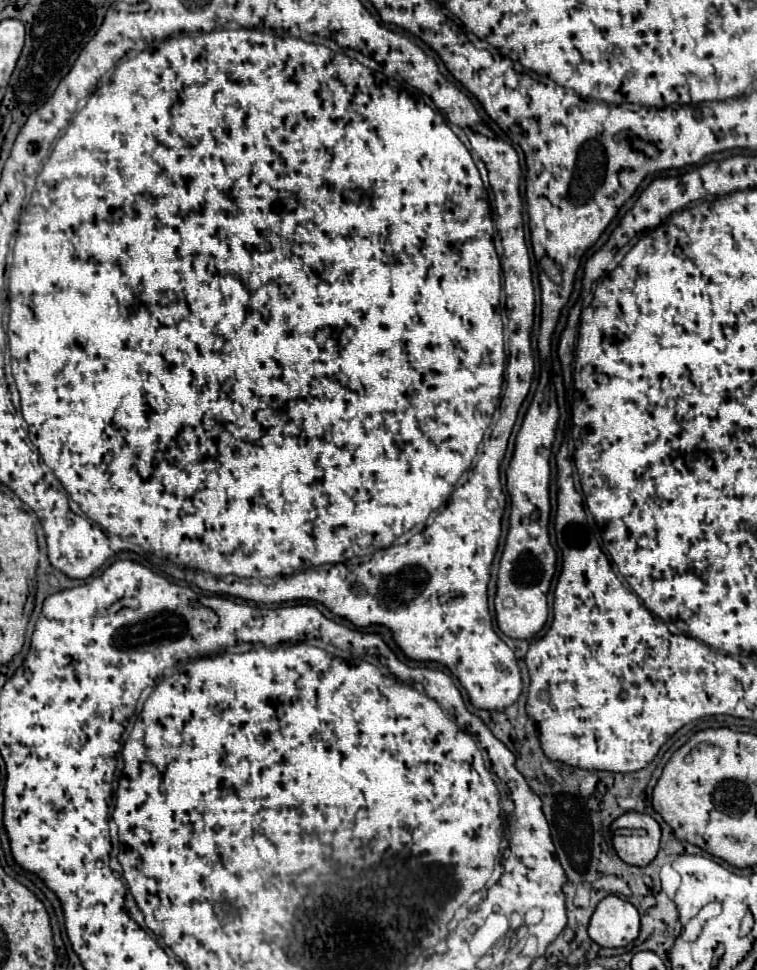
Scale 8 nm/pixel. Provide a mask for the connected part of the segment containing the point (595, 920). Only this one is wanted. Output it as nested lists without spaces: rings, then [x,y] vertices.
[[[619,896],[603,898],[591,916],[589,936],[605,948],[627,946],[639,936],[637,908]]]

